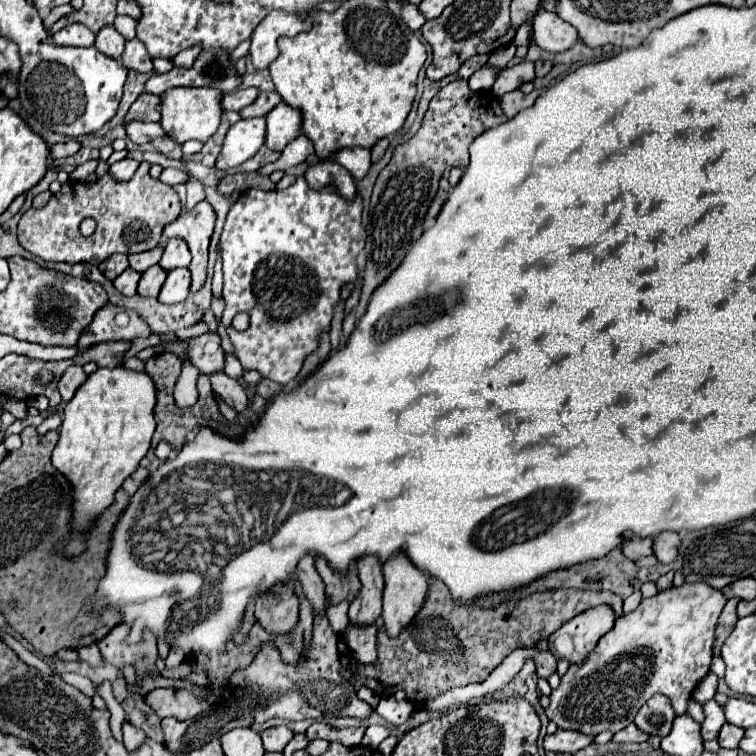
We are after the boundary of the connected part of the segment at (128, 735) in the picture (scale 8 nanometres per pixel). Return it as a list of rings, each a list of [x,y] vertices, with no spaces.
[[[129,722],[123,724],[123,742],[125,742],[127,750],[135,750],[135,748],[141,744],[143,738],[145,738],[145,736],[141,736],[139,728],[135,728],[135,726],[129,724]]]

